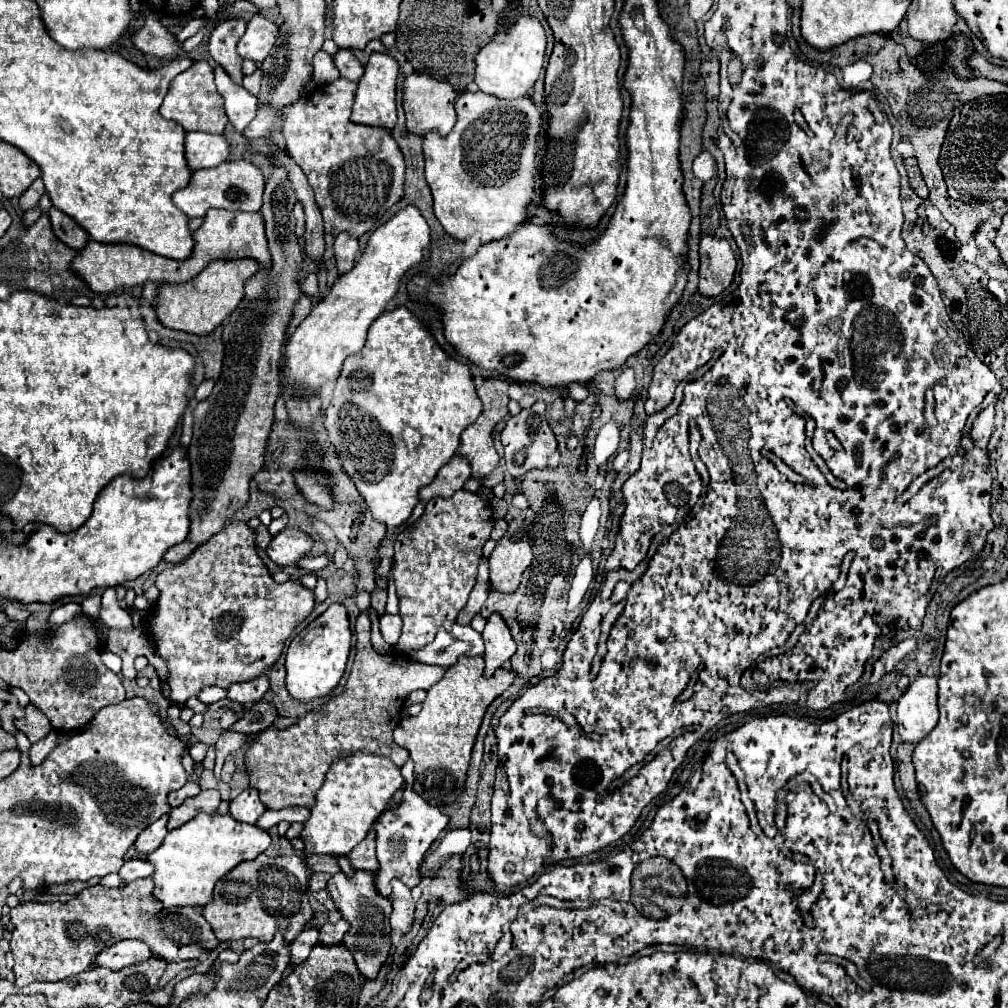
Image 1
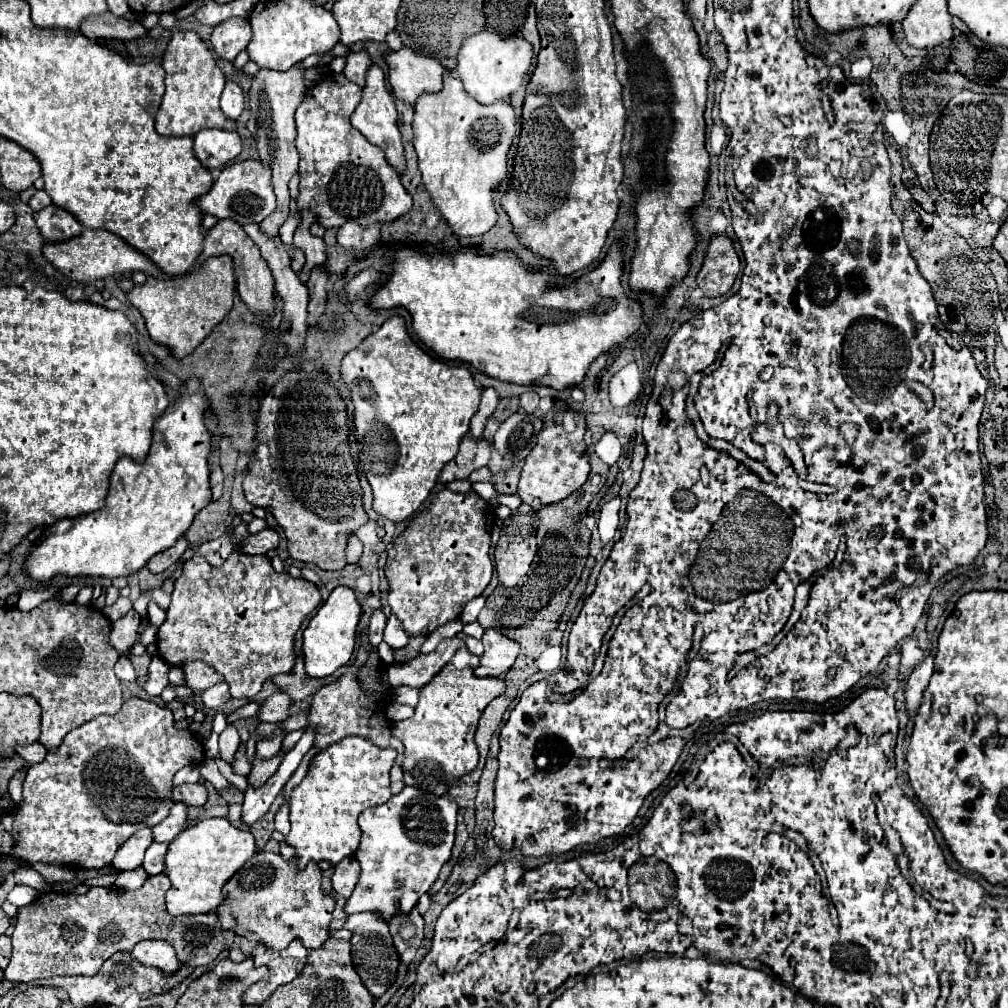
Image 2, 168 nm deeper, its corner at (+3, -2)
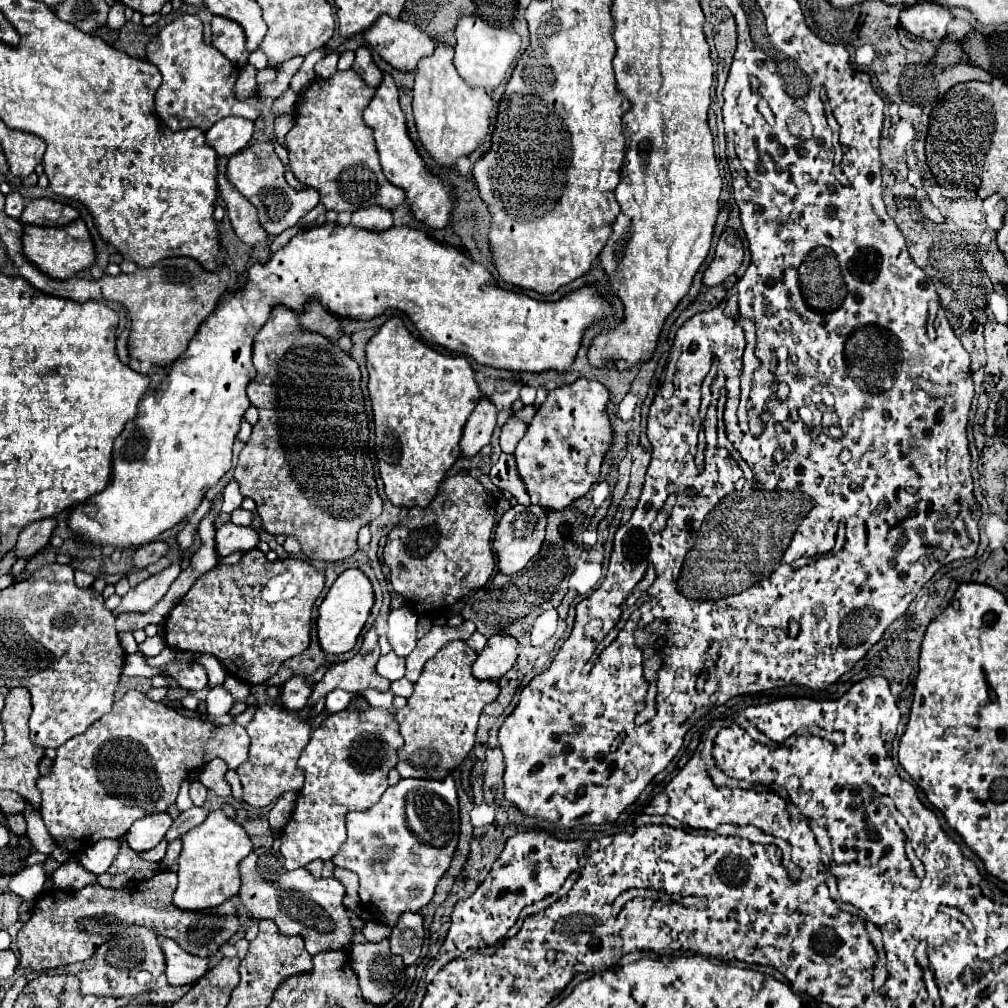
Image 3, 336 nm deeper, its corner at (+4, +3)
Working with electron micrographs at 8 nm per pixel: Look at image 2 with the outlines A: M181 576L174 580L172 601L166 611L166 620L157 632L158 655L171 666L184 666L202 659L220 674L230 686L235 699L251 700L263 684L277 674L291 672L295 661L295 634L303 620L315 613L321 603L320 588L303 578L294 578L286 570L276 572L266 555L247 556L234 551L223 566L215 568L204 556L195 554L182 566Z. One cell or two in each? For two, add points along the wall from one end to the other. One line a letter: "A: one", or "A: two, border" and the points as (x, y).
A: one

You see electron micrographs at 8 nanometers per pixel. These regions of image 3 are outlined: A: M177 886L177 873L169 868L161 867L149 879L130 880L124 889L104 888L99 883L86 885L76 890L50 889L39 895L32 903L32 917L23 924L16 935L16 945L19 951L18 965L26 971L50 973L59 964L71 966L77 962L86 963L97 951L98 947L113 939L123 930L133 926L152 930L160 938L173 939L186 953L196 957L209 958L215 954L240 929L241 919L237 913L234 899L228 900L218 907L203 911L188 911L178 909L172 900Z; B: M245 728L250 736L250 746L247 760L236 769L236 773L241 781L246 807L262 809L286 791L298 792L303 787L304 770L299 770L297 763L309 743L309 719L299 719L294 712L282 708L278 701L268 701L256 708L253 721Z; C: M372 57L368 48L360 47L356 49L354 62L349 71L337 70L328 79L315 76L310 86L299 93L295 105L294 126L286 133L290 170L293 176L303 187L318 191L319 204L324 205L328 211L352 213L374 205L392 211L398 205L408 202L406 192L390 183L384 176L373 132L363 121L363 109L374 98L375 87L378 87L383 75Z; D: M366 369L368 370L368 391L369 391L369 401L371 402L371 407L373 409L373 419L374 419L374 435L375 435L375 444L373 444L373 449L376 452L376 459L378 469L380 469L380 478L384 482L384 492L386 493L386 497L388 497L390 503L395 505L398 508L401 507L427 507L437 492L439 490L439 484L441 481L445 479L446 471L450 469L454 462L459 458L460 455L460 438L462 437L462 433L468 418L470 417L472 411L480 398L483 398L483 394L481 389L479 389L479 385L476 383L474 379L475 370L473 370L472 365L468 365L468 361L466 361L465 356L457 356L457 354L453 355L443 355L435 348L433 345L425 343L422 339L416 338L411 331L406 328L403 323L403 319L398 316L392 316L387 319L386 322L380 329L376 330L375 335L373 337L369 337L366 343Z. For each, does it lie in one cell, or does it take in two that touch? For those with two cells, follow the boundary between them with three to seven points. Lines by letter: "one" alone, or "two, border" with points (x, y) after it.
A: one
B: one
C: two, border (351, 69), (355, 70), (369, 86), (374, 87)
D: one

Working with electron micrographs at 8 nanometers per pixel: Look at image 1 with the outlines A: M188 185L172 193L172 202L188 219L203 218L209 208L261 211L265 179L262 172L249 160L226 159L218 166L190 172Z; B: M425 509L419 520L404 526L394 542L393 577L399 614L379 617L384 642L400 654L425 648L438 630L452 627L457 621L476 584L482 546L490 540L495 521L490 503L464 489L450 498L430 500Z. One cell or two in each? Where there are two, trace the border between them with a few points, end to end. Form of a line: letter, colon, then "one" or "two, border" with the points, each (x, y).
A: one
B: two, border (399, 614), (402, 622), (401, 633), (394, 647)

